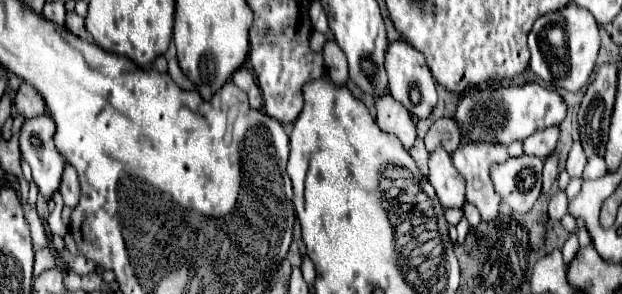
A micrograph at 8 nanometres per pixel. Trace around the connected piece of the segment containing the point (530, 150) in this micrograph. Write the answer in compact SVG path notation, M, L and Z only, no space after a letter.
M546 128L524 140L524 152L528 156L538 156L544 160L556 152L558 142L560 142L560 128Z

